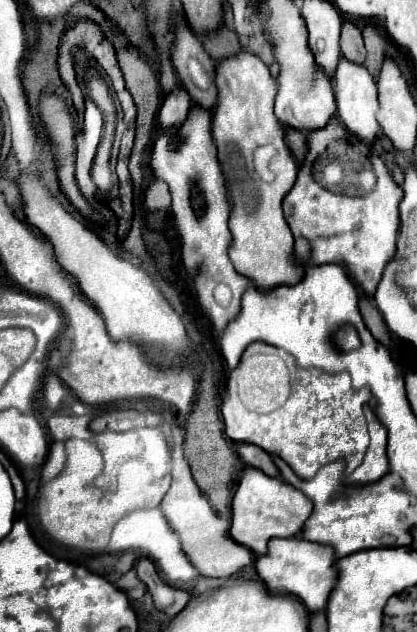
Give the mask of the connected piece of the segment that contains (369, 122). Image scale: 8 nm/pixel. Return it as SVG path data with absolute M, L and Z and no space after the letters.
M342 56L342 62L338 62L338 70L334 72L332 78L334 84L334 96L336 96L336 110L338 110L338 118L342 118L344 126L356 134L360 140L364 142L374 142L380 124L376 120L376 110L378 110L378 98L376 98L376 82L372 78L372 74L368 72L368 68L364 64L356 64L348 58Z

